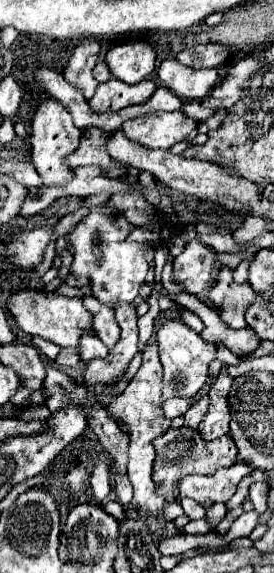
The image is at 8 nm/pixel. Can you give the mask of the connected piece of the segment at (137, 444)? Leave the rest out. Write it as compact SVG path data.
M155 335L147 341L145 351L143 351L143 363L137 371L137 375L129 381L127 389L117 395L109 405L107 405L107 415L119 423L123 423L129 431L131 443L129 443L129 465L127 465L127 475L133 485L133 509L145 519L149 531L159 539L159 543L167 541L163 535L163 527L167 521L163 519L163 505L165 499L157 493L157 483L153 481L153 463L155 463L155 447L153 439L163 435L171 427L171 419L167 419L161 411L161 381L163 381L163 367L157 355L157 343Z

